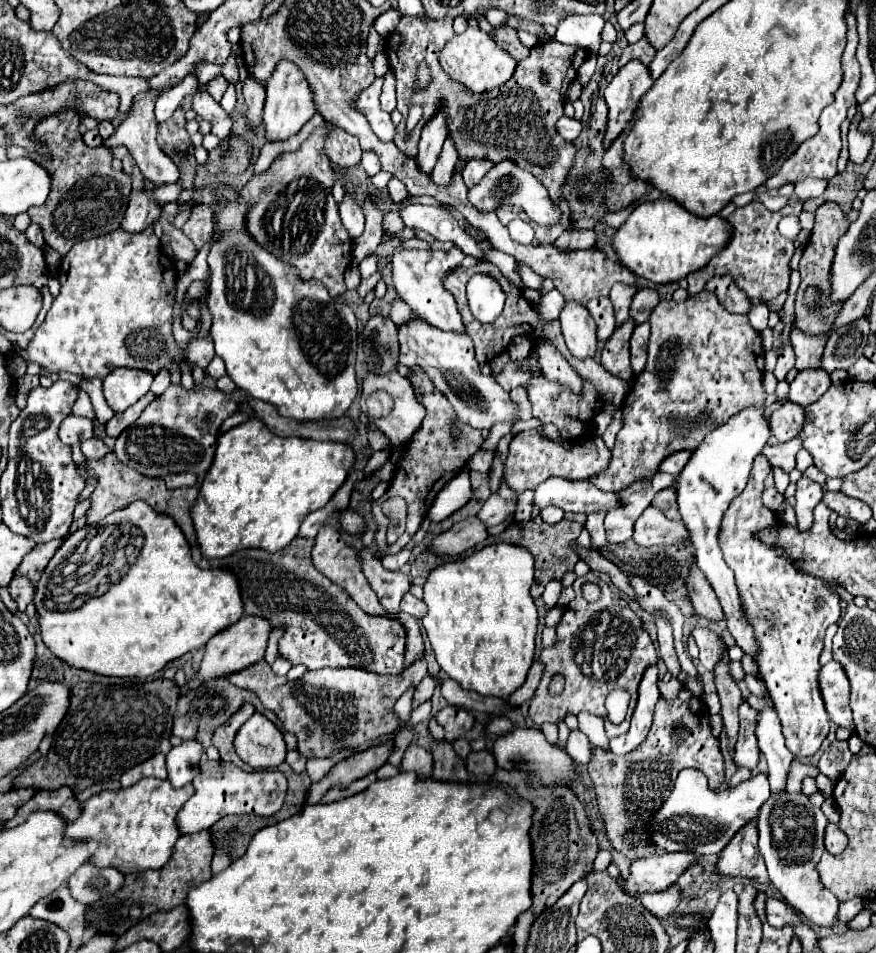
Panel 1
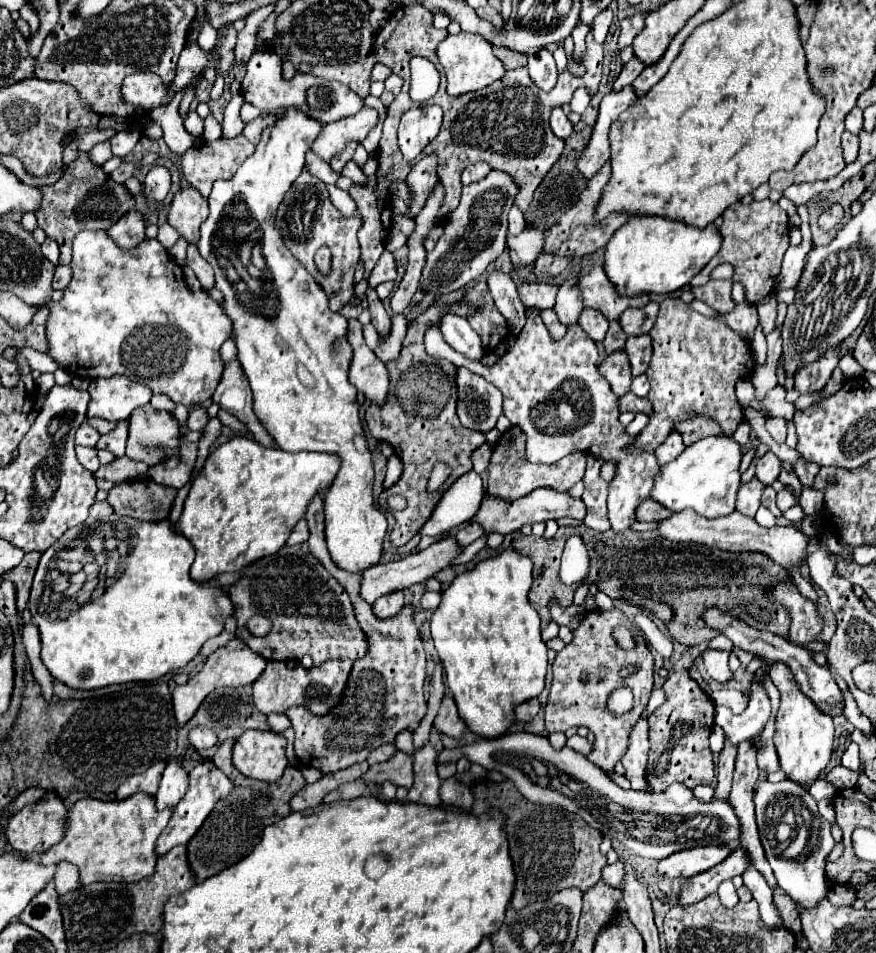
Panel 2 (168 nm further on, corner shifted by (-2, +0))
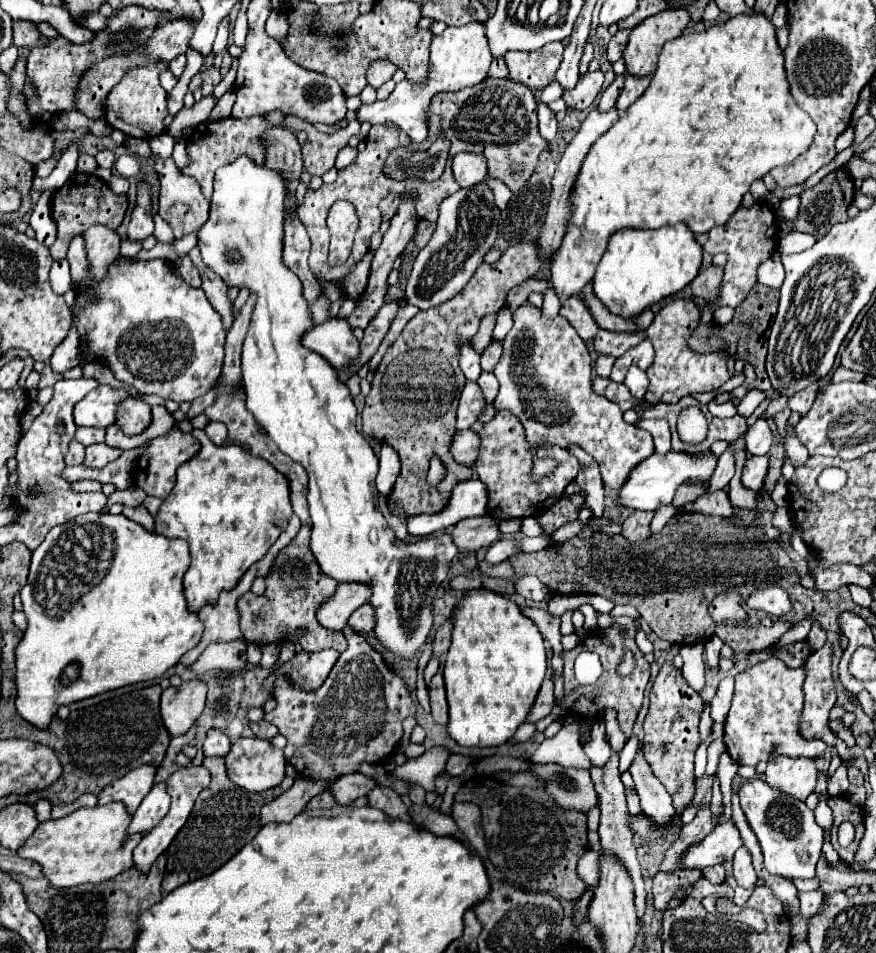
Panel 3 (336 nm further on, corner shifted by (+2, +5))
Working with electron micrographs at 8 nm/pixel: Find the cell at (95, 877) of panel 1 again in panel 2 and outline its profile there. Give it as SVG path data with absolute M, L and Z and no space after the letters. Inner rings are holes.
M61 862L55 872L55 886L59 894L71 894L71 890L79 890L79 870L71 866L71 862Z

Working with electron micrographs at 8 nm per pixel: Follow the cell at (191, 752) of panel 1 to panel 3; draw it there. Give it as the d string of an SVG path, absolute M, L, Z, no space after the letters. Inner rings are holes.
M165 783L155 785L149 791L149 795L143 799L139 809L135 811L131 825L127 829L127 837L135 835L135 833L143 833L143 835L149 833L159 823L159 819L163 819L167 815L169 805L171 805L171 797L167 795Z

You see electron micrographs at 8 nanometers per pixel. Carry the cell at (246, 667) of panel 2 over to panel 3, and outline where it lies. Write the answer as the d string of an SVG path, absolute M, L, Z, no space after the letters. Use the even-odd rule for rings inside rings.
M187 681L179 689L169 687L161 693L161 717L171 737L185 735L205 707L207 687L201 681Z

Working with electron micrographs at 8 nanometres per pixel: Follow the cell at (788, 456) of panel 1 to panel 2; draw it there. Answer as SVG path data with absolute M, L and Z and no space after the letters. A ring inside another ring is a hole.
M767 452L765 456L761 456L759 460L757 460L757 472L755 472L755 476L763 482L763 484L771 484L773 480L777 480L777 476L779 476L779 472L783 470L783 462L773 454L773 452Z

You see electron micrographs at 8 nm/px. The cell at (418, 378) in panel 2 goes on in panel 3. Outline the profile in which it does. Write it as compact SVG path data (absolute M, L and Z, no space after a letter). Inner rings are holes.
M517 243L509 247L499 261L483 263L469 283L449 301L439 307L419 311L385 351L381 365L375 369L371 381L371 393L365 399L363 431L387 445L391 445L401 459L401 473L387 503L393 515L407 519L419 513L439 513L457 483L471 479L471 469L455 463L449 453L449 445L455 433L457 401L465 385L465 375L459 367L459 345L471 341L479 329L479 321L487 313L497 313L509 289L529 279L541 267L549 267L549 261L539 259L535 243ZM433 457L439 457L445 465L445 477L439 485L427 483L427 467Z

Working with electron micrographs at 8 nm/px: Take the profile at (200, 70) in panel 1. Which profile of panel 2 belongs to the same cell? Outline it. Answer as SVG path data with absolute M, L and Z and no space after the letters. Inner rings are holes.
M193 78L183 90L179 90L173 96L173 100L167 106L161 106L159 110L153 110L147 114L147 122L159 124L163 128L163 140L179 156L185 150L189 150L193 146L193 140L195 140L183 126L183 118L179 116L179 104L181 104L185 92L197 88L197 84L199 84L199 78Z

